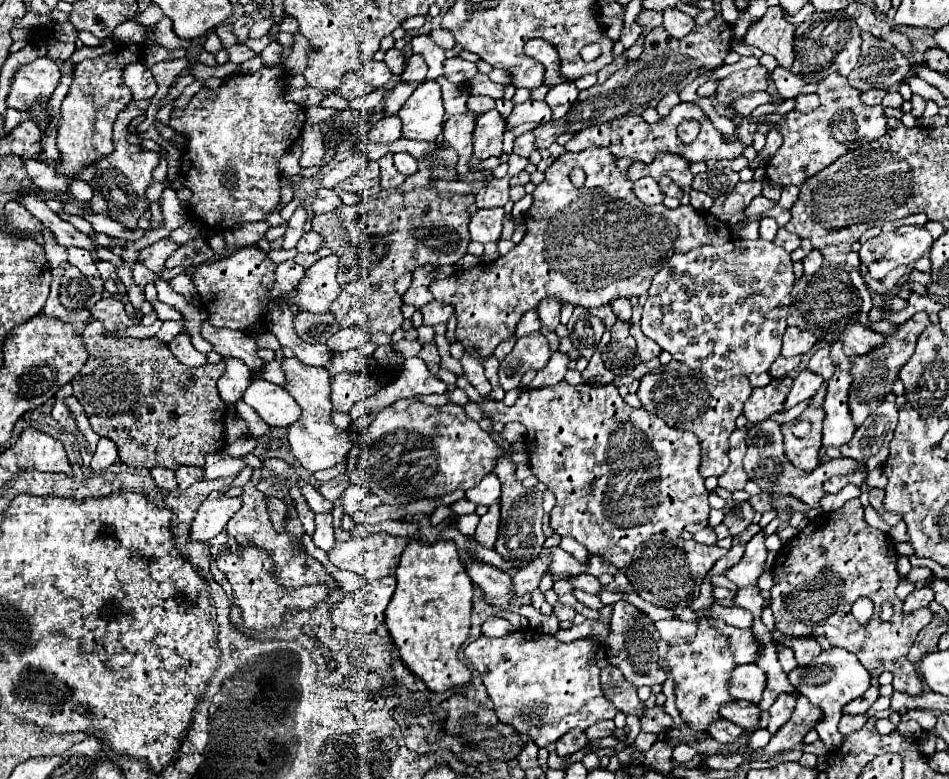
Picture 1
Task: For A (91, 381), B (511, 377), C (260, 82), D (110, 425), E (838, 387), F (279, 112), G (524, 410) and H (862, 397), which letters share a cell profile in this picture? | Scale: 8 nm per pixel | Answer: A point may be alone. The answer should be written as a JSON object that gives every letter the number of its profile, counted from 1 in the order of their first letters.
{"A":1,"B":2,"C":3,"D":1,"E":4,"F":3,"G":5,"H":6}

